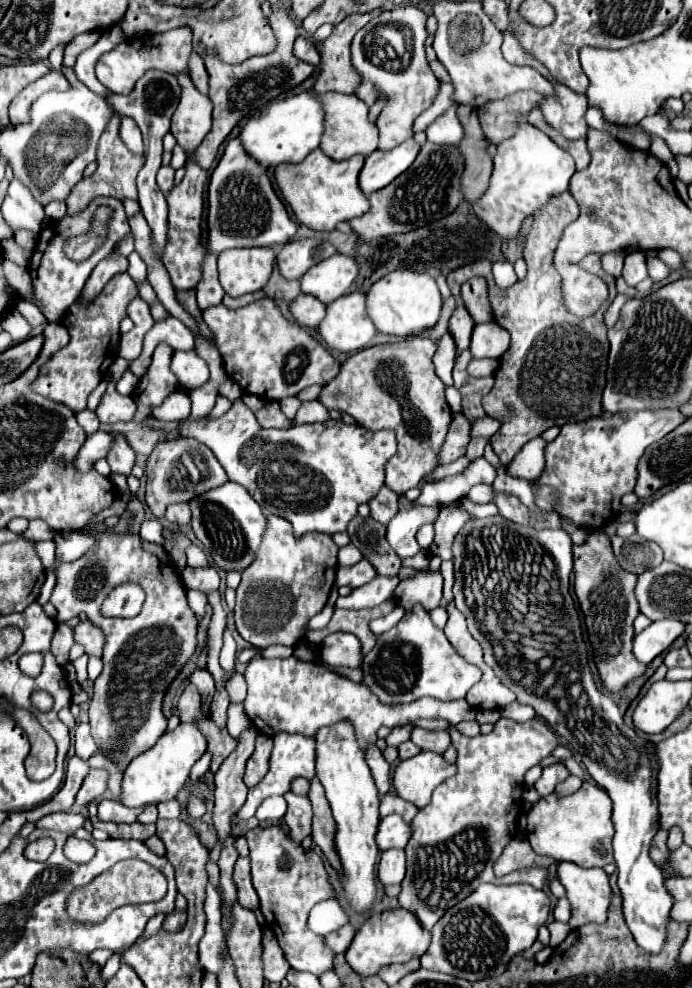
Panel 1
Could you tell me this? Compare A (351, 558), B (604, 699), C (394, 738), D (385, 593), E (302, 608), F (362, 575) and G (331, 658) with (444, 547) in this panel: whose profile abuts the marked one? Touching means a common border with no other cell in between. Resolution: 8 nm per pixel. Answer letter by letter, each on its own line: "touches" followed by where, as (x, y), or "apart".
A: apart
B: touches (456, 535)
C: apart
D: apart
E: apart
F: apart
G: apart

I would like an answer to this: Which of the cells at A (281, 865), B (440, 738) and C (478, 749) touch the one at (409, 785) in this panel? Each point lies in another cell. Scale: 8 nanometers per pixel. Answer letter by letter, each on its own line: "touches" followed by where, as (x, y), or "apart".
A: apart
B: touches (432, 751)
C: touches (438, 785)

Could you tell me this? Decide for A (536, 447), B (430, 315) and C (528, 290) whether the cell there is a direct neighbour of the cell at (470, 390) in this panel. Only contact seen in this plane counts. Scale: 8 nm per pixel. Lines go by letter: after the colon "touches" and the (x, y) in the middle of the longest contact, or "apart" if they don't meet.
A: apart
B: apart
C: touches (486, 394)

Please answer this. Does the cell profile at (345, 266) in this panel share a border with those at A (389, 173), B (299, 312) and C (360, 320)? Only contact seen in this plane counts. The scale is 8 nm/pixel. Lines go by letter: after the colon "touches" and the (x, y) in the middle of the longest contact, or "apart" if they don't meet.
A: apart
B: touches (315, 297)
C: touches (339, 297)

